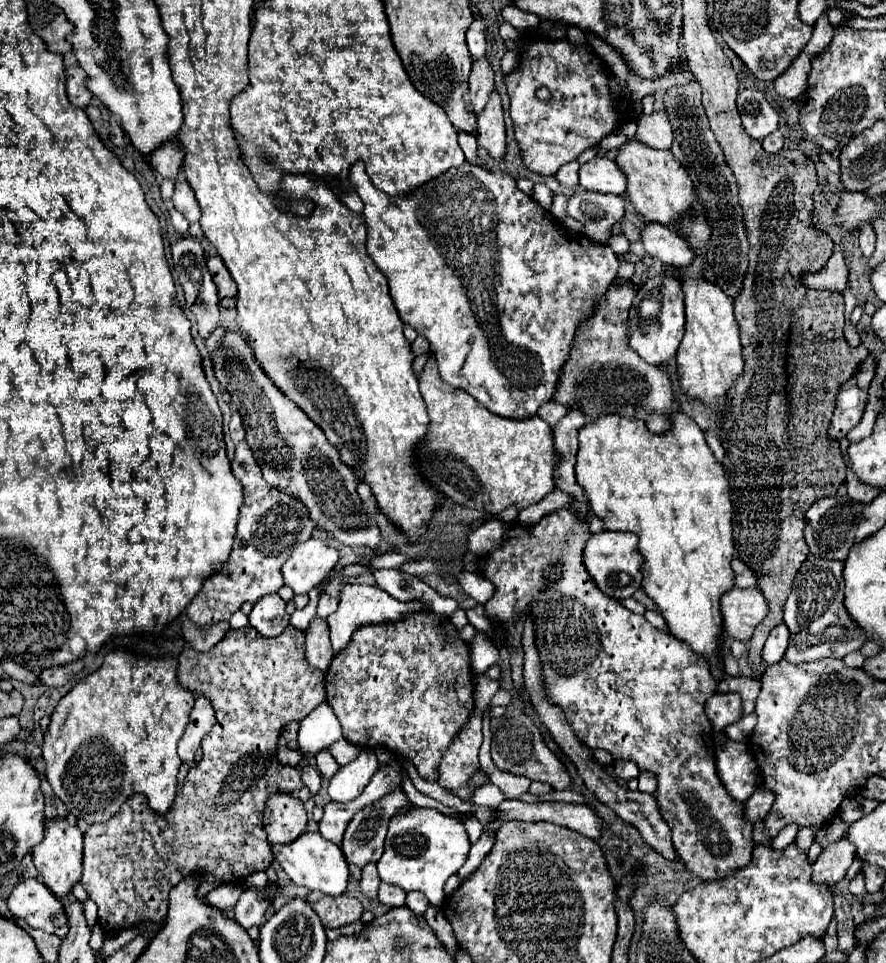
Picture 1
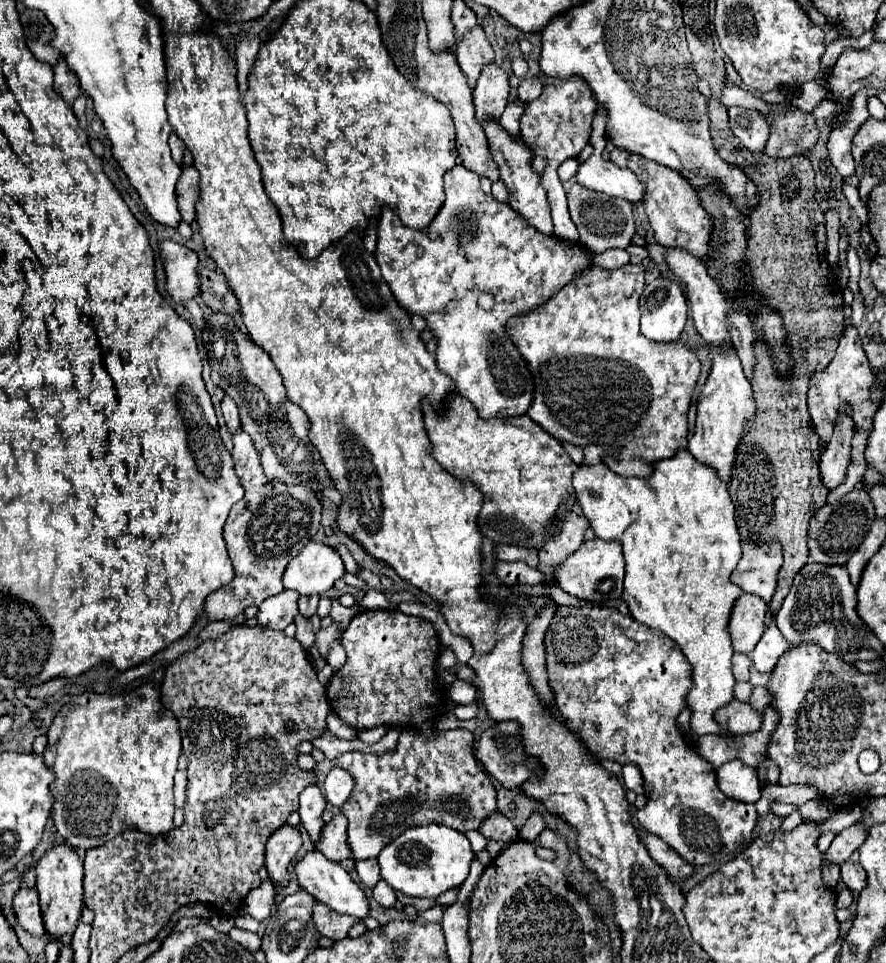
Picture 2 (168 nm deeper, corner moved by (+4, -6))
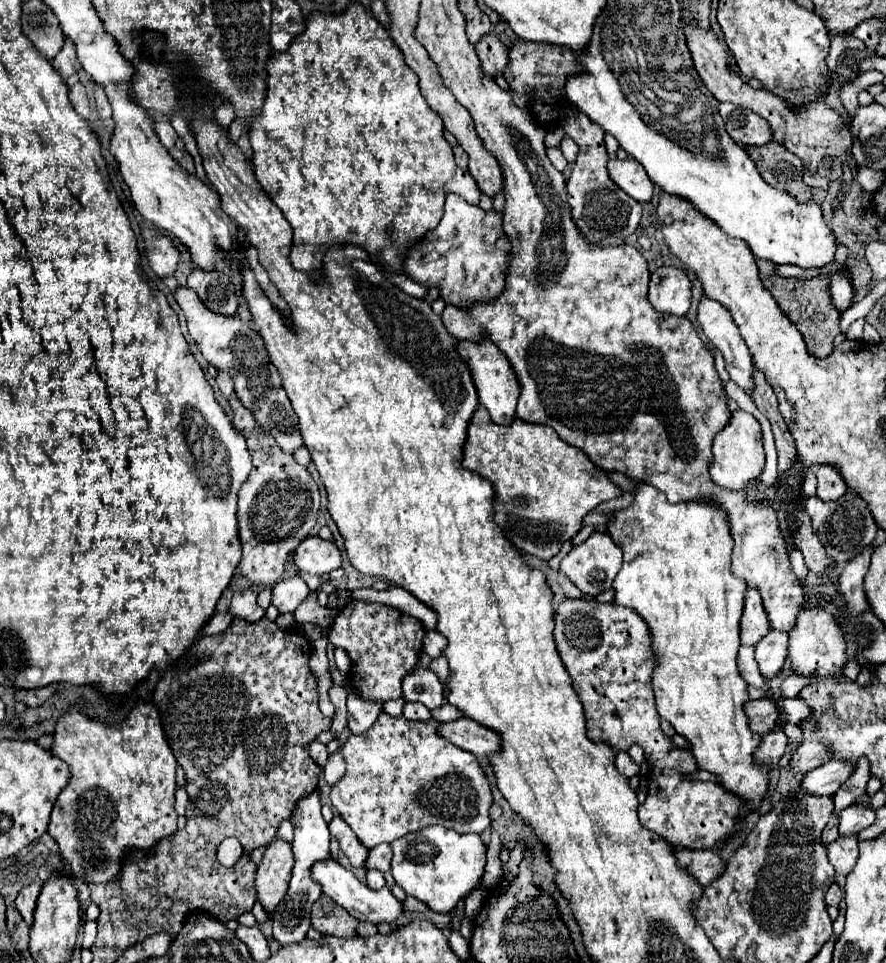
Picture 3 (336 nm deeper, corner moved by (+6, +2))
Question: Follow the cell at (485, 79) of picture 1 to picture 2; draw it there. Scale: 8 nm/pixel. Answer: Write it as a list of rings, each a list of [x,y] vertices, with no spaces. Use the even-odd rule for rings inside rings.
[[[475,27],[471,33],[465,35],[463,43],[457,45],[455,53],[457,53],[459,67],[461,67],[463,73],[467,75],[469,87],[471,87],[471,91],[473,91],[473,85],[477,85],[477,77],[481,75],[483,65],[493,63],[493,59],[495,59],[493,47],[491,47],[491,43],[487,41],[483,29],[481,29],[481,27]]]

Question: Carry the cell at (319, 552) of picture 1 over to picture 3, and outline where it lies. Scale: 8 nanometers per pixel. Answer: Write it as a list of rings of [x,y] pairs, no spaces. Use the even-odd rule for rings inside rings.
[[[309,535],[295,549],[293,561],[301,573],[327,575],[333,569],[341,567],[341,551],[333,541],[325,541],[319,535]]]

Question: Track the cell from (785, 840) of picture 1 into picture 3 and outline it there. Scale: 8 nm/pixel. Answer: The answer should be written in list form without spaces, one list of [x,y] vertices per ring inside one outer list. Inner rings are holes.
[[[831,759],[827,765],[809,771],[805,779],[802,779],[800,788],[818,796],[833,796],[853,773],[855,773],[855,765],[847,765],[847,761]]]

